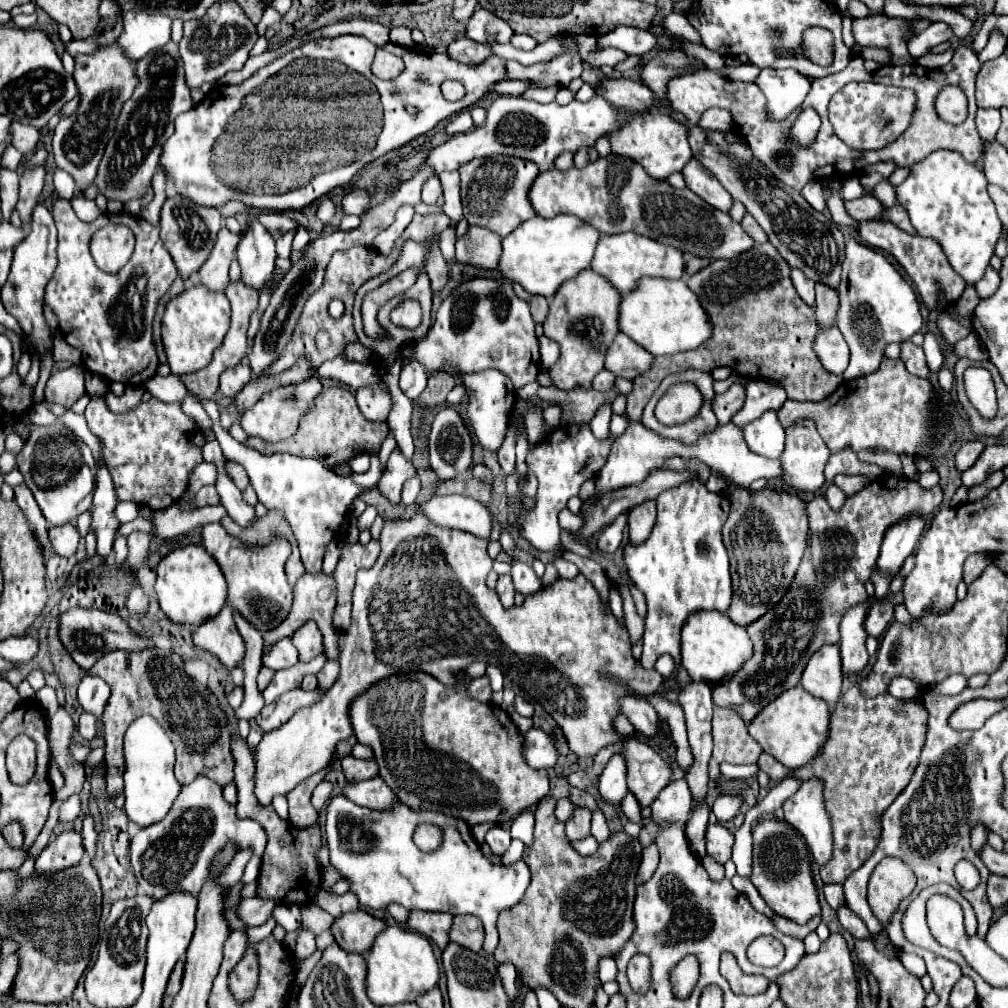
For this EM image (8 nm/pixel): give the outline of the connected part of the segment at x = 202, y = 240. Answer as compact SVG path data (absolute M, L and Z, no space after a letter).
M180 195L166 199L162 213L160 213L160 239L166 247L166 251L172 255L178 275L184 281L194 277L194 273L198 273L200 267L206 263L220 229L222 229L222 217L218 213L218 209L200 207Z

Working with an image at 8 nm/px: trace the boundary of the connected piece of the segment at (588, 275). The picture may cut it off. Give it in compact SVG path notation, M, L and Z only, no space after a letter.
M590 269L580 271L576 279L570 279L560 291L556 291L544 321L544 335L560 345L560 363L548 371L556 389L568 391L574 385L590 387L592 377L604 369L604 353L620 331L616 325L620 297L622 295L604 281L604 277Z

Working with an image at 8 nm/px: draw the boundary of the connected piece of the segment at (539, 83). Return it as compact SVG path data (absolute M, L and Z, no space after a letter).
M566 43L570 47L570 53L560 55L548 63L536 63L530 67L520 65L518 61L506 61L508 79L528 79L536 87L548 87L548 85L560 85L566 87L574 77L582 75L582 61L574 53L574 43Z

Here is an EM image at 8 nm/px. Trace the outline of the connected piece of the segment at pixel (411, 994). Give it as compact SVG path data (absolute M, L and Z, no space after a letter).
M390 925L376 937L374 945L366 953L366 995L378 1007L414 1001L418 995L432 989L438 983L438 977L440 969L432 953L432 945L416 931Z

